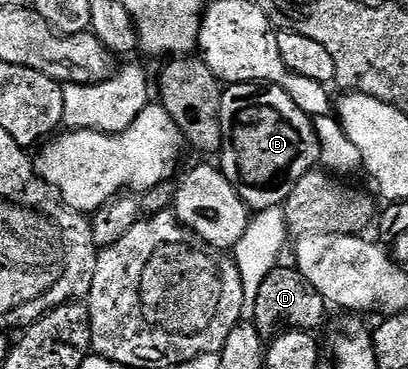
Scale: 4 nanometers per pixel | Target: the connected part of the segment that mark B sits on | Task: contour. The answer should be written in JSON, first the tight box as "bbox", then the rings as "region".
{"bbox":[220,82,322,213],"region":[[[255,82],[252,84],[231,84],[222,93],[222,110],[220,112],[220,122],[222,123],[222,147],[220,149],[220,167],[222,173],[228,178],[228,182],[238,193],[240,198],[245,202],[246,207],[255,213],[268,210],[269,207],[285,205],[286,200],[292,194],[292,190],[300,182],[300,178],[304,178],[304,174],[311,171],[321,161],[322,151],[318,145],[318,135],[314,133],[314,121],[308,114],[304,114],[304,110],[300,110],[300,106],[296,106],[296,102],[289,96],[283,88],[272,83]]]}

